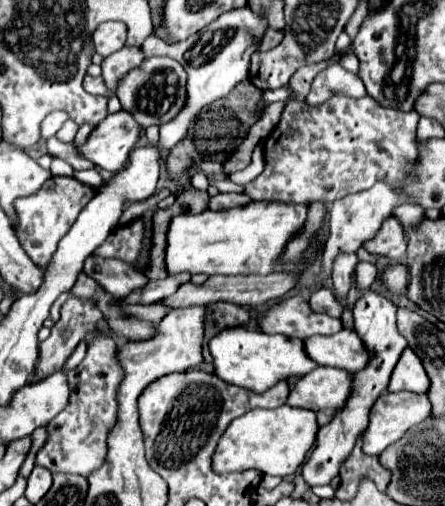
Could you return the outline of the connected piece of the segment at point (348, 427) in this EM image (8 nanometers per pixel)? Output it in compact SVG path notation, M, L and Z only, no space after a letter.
M364 291L360 295L360 299L354 303L352 313L354 313L354 321L356 321L356 333L360 335L360 339L364 341L364 345L372 357L370 357L370 363L362 371L354 373L354 387L352 387L352 395L350 395L346 407L340 411L338 417L334 417L328 425L324 425L318 431L318 443L316 443L310 459L302 465L302 477L310 487L328 485L338 475L342 463L352 455L358 435L368 427L370 407L374 405L378 395L382 395L382 391L386 391L386 387L388 387L390 373L392 373L394 365L398 363L402 351L406 349L406 339L396 329L396 309L398 309L396 303L392 303L390 299L386 299L384 295L380 295L376 291Z

